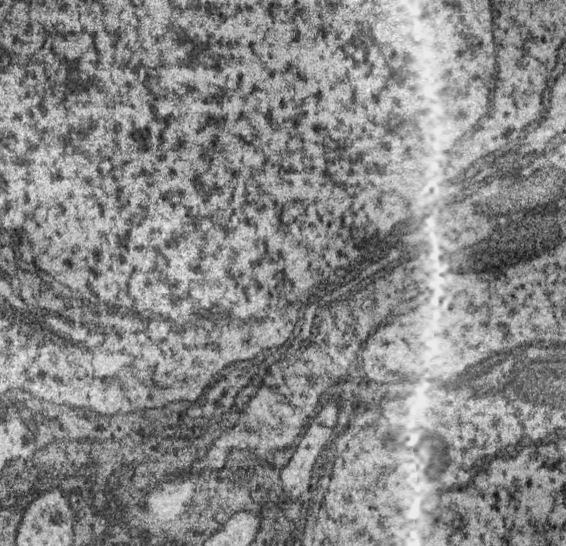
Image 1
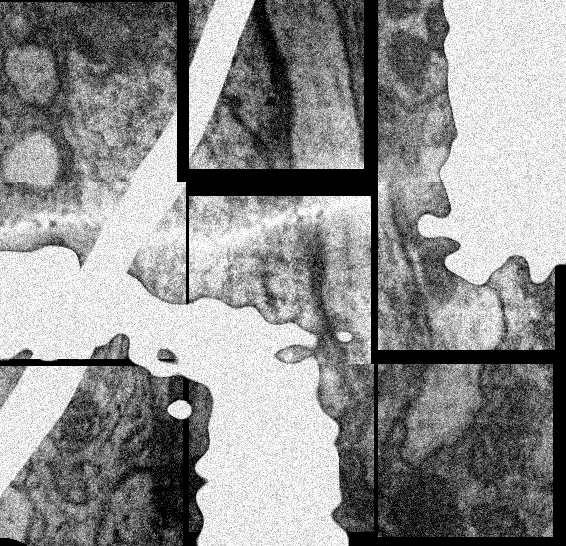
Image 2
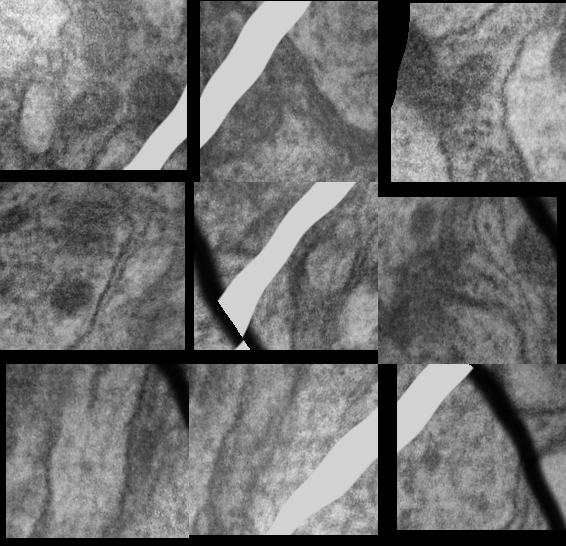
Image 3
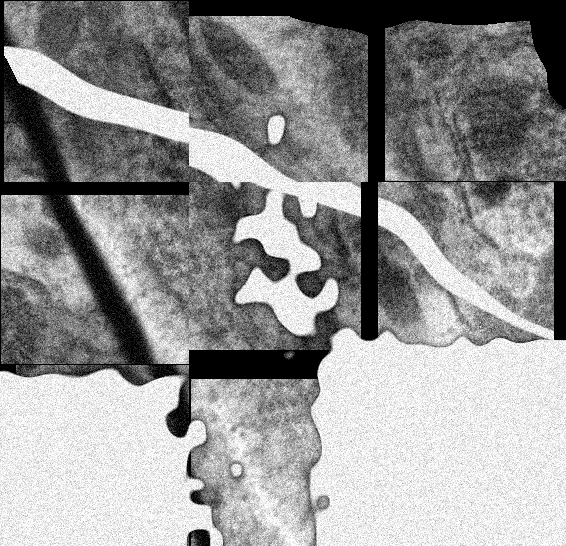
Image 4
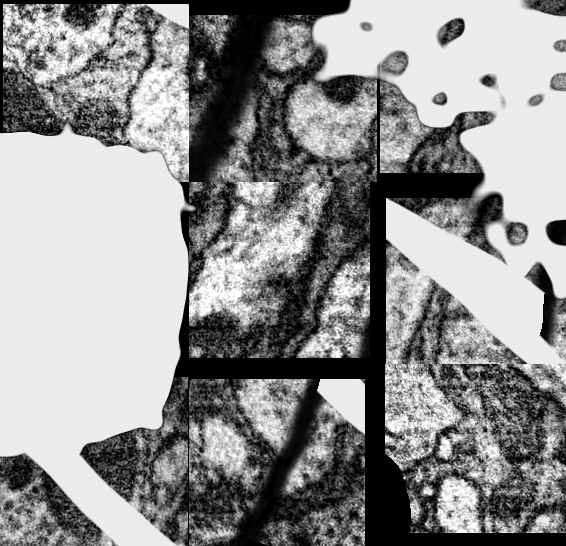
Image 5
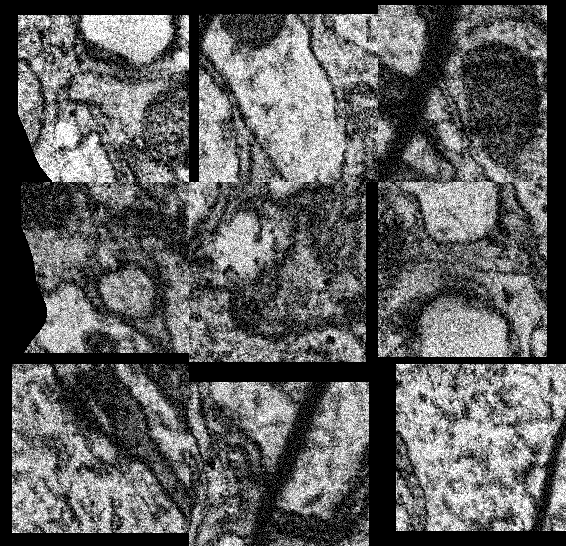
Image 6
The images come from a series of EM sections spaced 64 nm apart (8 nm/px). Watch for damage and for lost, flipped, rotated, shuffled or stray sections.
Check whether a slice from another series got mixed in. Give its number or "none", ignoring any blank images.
1

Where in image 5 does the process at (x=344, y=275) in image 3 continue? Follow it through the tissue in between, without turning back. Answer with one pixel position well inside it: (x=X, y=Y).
(x=286, y=42)

